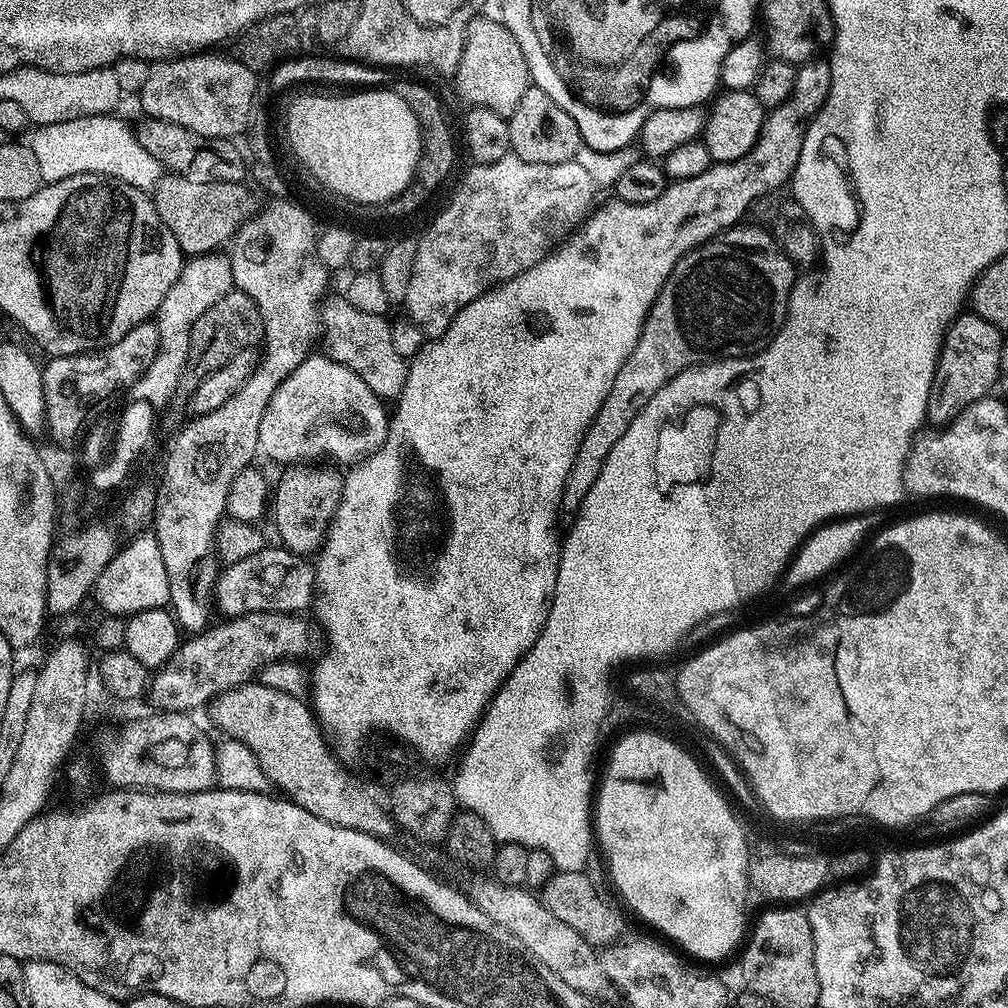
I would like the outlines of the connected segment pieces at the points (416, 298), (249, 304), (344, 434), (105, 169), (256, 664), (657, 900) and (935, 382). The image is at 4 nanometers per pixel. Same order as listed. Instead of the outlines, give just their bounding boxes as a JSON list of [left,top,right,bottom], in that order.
[[402,154,597,338],[190,290,264,374],[258,354,389,466],[30,114,162,190],[150,612,316,713],[594,730,749,960],[927,310,1006,426]]

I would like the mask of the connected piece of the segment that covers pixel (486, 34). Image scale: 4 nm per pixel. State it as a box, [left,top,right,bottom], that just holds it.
[454,14,530,114]

